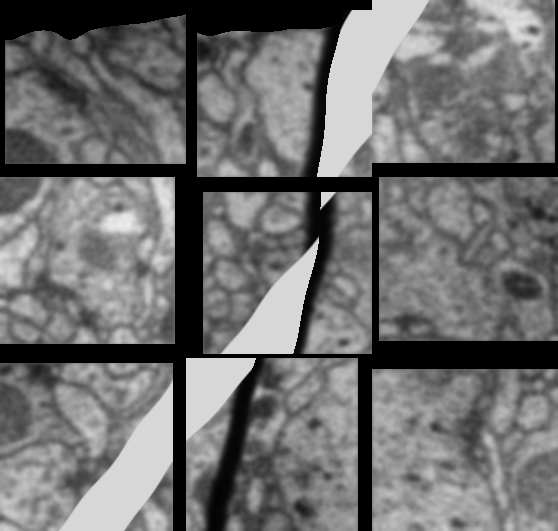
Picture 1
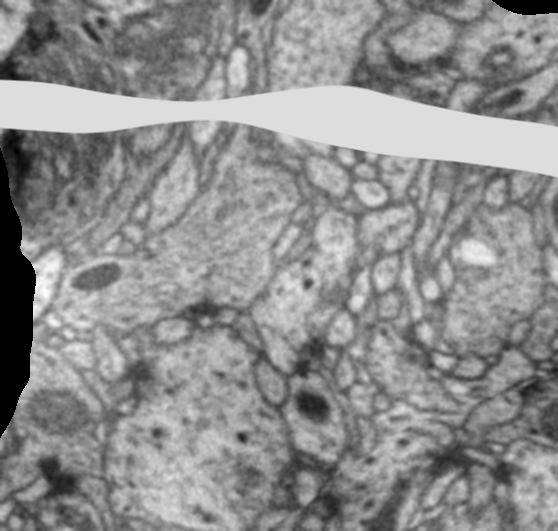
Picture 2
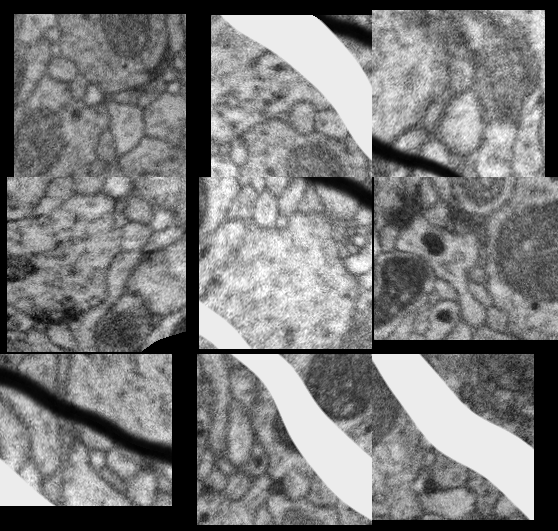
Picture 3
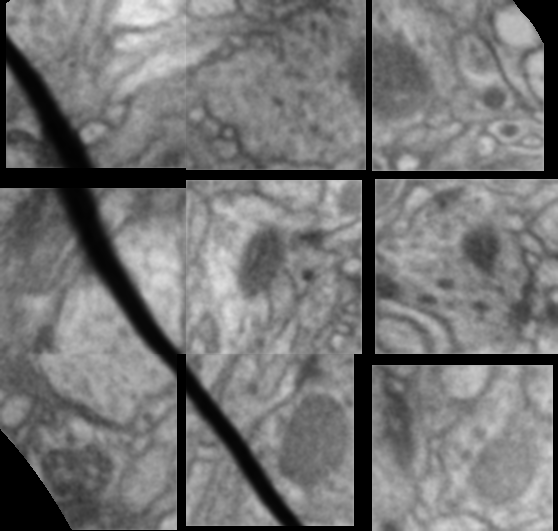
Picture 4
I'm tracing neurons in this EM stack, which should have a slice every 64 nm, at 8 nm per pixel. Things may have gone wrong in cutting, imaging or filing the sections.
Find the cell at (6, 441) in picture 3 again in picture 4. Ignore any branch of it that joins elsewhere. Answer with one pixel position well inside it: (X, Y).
(241, 411)

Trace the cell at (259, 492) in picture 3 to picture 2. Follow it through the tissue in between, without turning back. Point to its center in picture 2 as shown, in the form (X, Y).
(391, 470)

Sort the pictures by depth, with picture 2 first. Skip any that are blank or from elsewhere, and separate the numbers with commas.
2, 1, 4, 3

